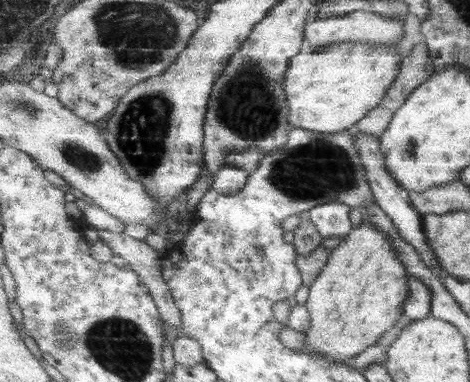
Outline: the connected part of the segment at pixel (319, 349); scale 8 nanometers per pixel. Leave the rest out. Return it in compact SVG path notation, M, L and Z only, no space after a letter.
M362 222L342 239L342 242L331 249L330 259L321 275L311 284L306 306L309 307L311 328L305 330L303 350L315 356L323 356L336 362L351 365L350 360L356 358L368 347L376 344L388 330L396 326L396 322L405 314L405 302L409 297L409 278L405 262L394 247L394 239L385 231L378 230L371 223Z

